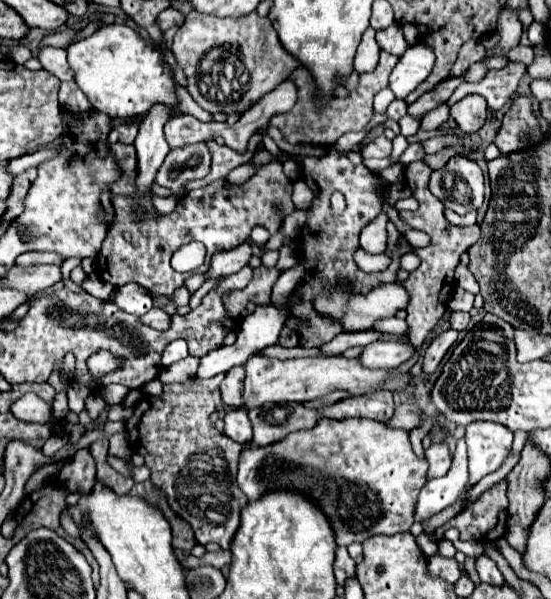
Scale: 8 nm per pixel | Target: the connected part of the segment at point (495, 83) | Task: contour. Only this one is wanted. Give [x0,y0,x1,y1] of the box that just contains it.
[452,61,526,111]

